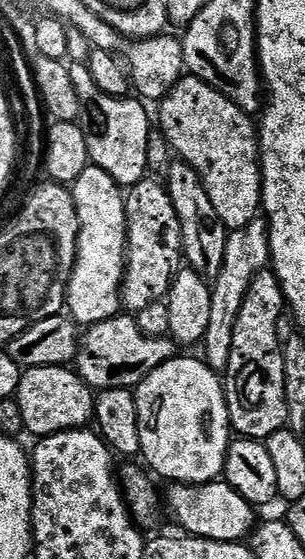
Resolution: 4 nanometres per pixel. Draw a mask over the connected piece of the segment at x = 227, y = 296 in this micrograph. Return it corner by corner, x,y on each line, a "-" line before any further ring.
258,217
244,230
234,230
228,235
226,244
226,260
222,264
222,272
214,279
212,286
212,303
210,304
210,328
206,328
206,336
202,343
203,361
211,370
227,371
230,364
230,348
234,348
234,324
238,324
238,312
242,312
242,300
250,288
250,284
258,276
258,272
269,269
272,260
268,223

